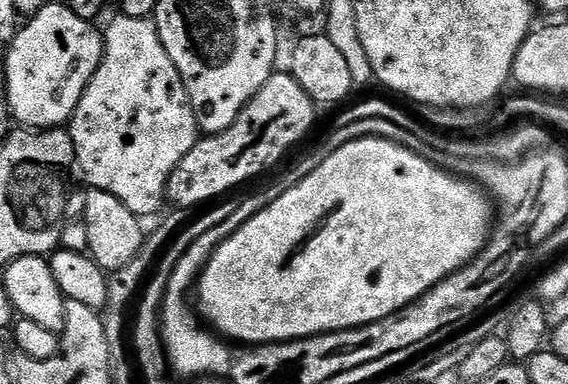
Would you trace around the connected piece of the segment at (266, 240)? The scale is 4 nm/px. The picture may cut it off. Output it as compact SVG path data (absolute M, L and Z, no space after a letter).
M362 138L361 140L353 140L347 142L344 146L332 149L332 154L312 172L308 178L303 178L296 184L292 190L287 190L279 199L268 201L267 207L264 208L260 214L255 214L250 218L244 226L239 228L239 231L233 236L229 236L223 243L215 250L215 254L209 260L209 264L203 269L202 274L199 276L197 283L197 295L199 294L199 310L203 313L203 318L209 325L215 326L214 333L222 336L224 339L235 342L248 342L246 345L251 348L263 348L268 344L290 344L298 342L300 340L306 340L308 338L318 338L325 334L333 334L341 330L353 330L363 326L373 325L383 321L383 319L389 319L394 315L398 315L400 312L406 311L412 304L418 303L423 295L429 293L431 289L437 286L439 283L445 281L446 278L458 273L462 268L470 266L473 261L488 247L489 239L493 234L493 210L491 214L491 202L474 186L471 182L463 182L462 177L456 176L438 166L435 166L432 162L427 162L426 159L421 156L417 156L413 152L409 152L405 148L401 148L397 144L393 144L389 140L384 138Z

